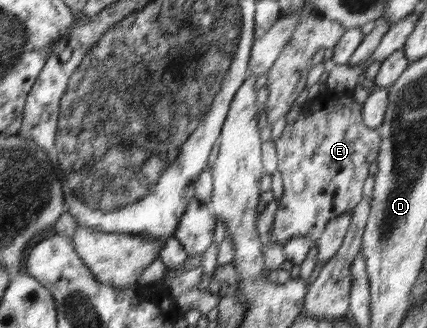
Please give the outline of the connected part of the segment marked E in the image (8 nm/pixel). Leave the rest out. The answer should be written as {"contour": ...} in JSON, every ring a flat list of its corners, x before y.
{"contour":[[322,95,306,103,296,120,285,125,275,142,283,196,278,200,269,239,282,247,292,237,306,235,316,243,331,219,353,211,363,198,362,187,369,174,368,167,377,159,380,134,363,122,363,105,352,103,332,111,330,105,324,107,322,103]]}

